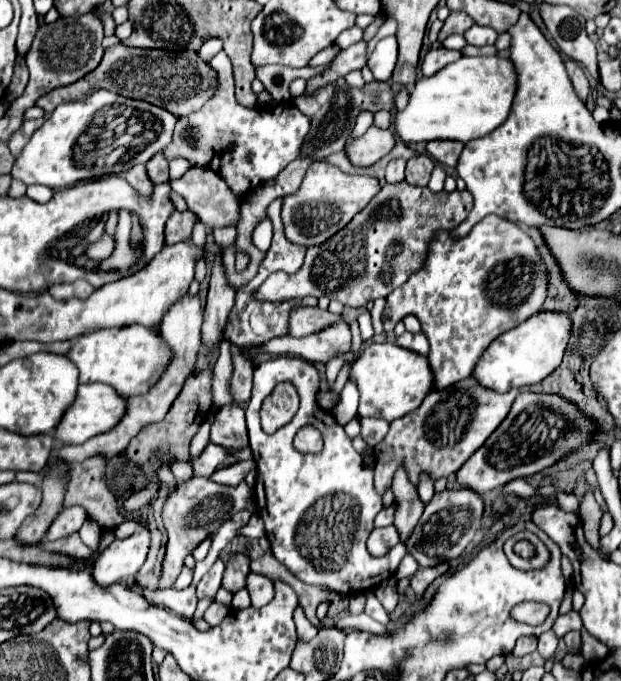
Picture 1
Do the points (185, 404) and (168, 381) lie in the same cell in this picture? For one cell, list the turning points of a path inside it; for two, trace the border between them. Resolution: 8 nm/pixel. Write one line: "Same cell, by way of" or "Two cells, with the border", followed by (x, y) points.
Two cells, with the border (124, 453), (128, 448), (129, 442), (145, 426), (163, 420), (169, 408), (173, 405), (175, 398), (178, 398), (182, 392), (185, 380), (197, 369)

